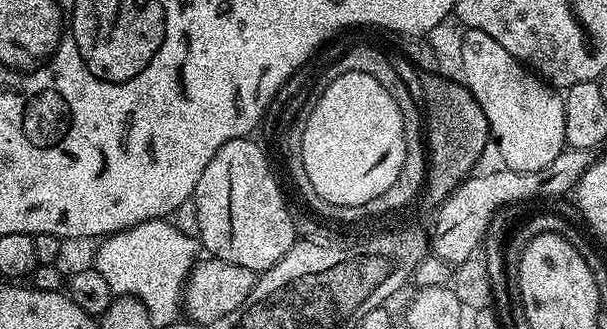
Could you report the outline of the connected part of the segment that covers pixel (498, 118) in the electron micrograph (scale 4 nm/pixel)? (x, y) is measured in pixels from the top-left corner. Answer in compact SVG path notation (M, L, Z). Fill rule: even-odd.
M468 28L461 45L460 75L464 85L482 106L490 133L510 171L541 170L566 147L564 95L534 71L513 58L505 46L481 30Z

